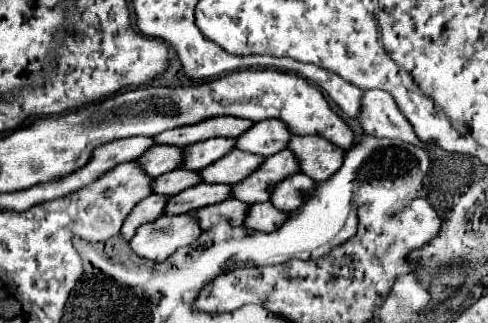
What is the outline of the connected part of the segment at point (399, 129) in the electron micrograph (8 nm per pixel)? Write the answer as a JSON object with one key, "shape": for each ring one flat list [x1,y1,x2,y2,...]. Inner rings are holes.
{"shape":[[365,90,363,92,357,122,371,136,395,138,395,140,403,140,403,142,419,144,419,146,433,146,433,144,423,144,415,136,411,124,399,112,391,94,383,92,383,90]]}

